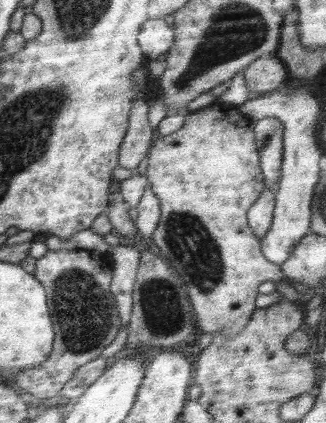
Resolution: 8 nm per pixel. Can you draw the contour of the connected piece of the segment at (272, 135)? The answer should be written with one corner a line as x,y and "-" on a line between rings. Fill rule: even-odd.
265,116
255,120
253,131
264,184
273,187
282,175
285,125
277,117

